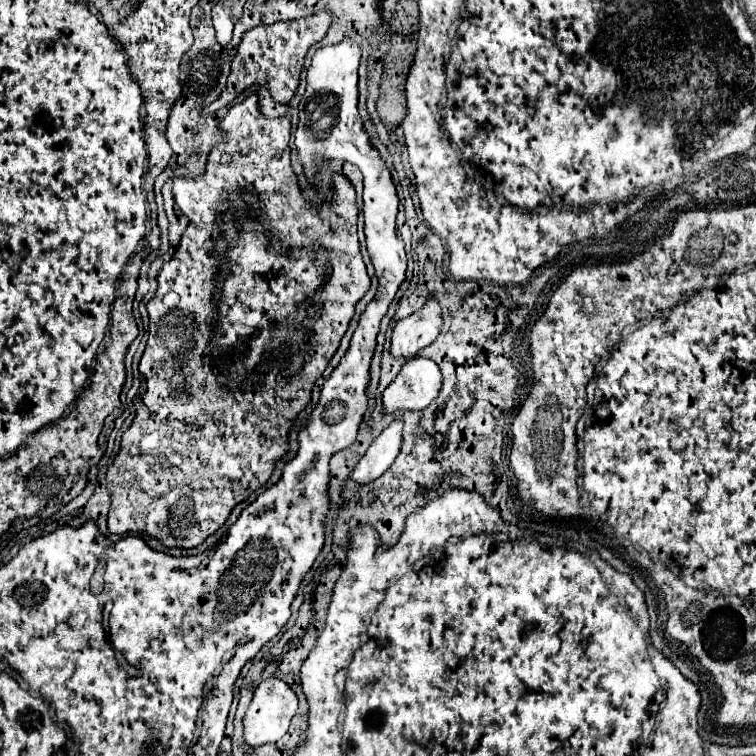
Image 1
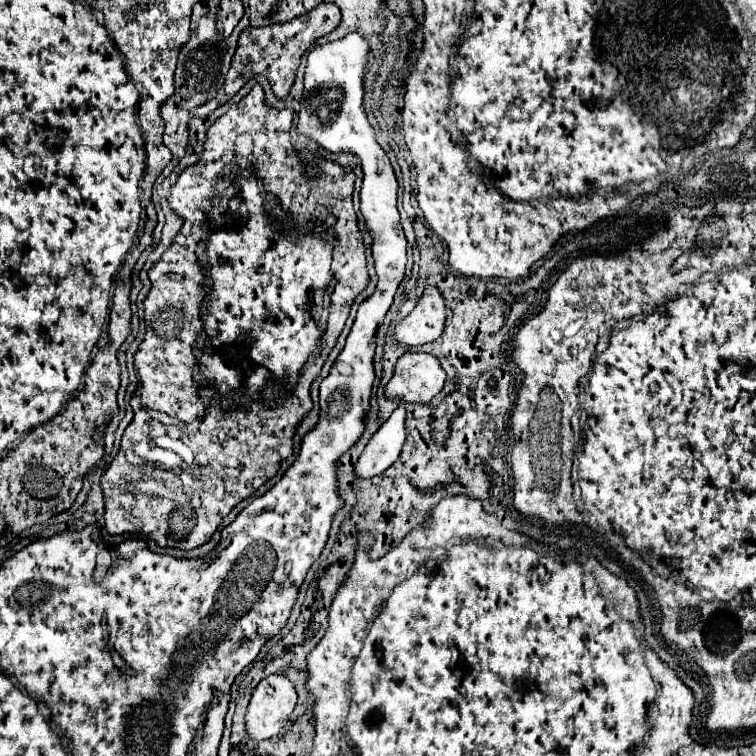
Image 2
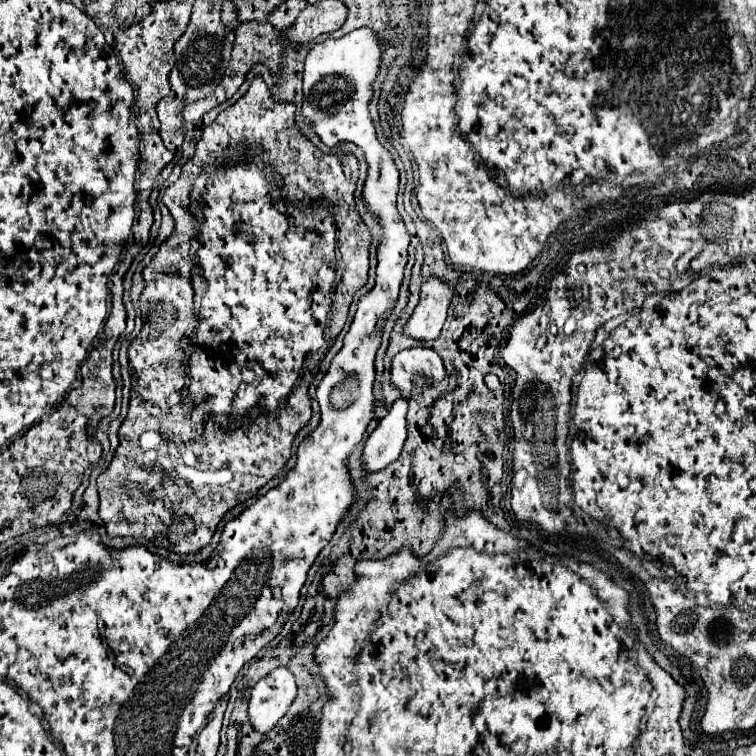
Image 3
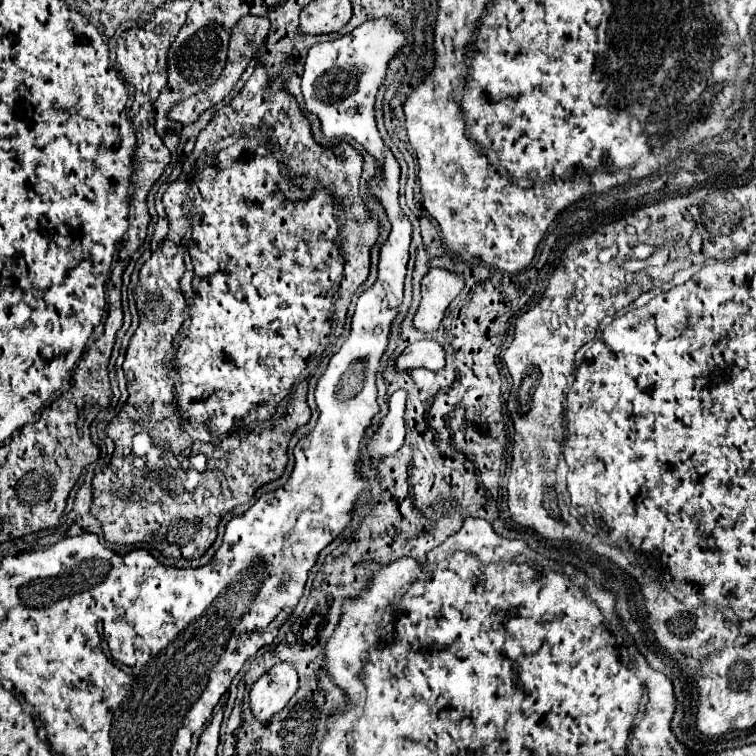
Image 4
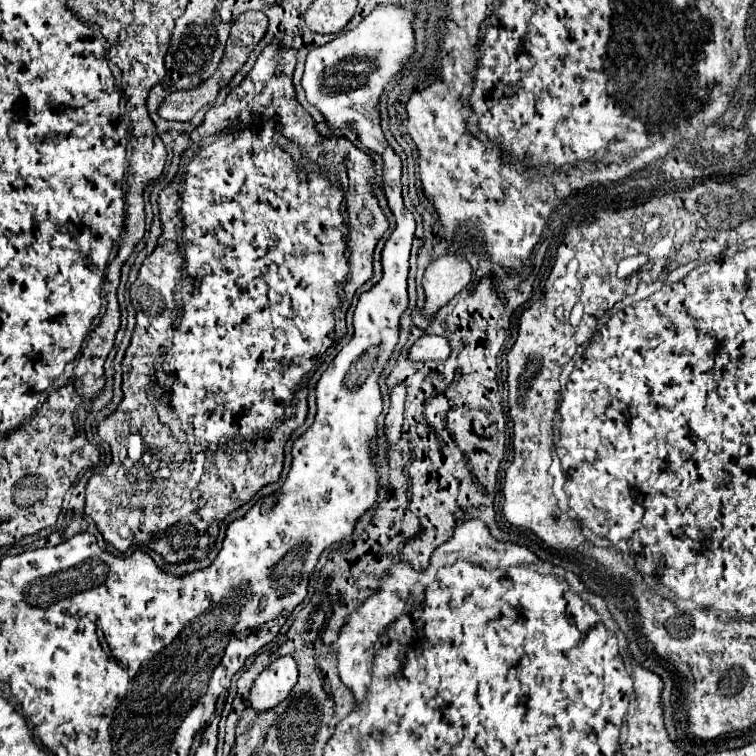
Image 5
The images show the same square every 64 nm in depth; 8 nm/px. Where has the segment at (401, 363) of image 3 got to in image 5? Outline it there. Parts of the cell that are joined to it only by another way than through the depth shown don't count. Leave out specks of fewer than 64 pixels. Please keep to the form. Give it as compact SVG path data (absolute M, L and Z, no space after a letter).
M424 334L412 348L408 358L414 362L420 360L446 360L450 356L450 340L444 336Z

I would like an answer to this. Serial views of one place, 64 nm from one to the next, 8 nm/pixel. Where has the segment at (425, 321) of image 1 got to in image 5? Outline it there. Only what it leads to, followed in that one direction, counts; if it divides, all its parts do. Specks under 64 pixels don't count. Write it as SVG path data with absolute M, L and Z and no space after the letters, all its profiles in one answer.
M442 254L432 260L424 272L422 284L426 292L424 316L434 316L448 300L452 300L472 278L472 268L466 256Z

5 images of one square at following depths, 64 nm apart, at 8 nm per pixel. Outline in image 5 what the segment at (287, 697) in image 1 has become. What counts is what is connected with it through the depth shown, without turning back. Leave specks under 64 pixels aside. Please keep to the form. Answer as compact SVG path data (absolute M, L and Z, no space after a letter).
M282 656L260 672L252 684L250 702L254 710L268 710L282 702L298 682L298 666L292 656Z

